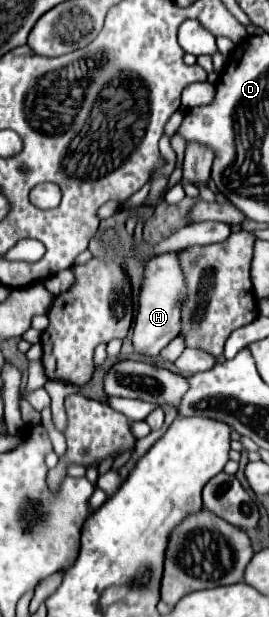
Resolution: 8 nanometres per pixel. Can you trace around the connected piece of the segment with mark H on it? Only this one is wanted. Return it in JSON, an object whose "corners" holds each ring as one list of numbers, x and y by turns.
{"corners":[[178,251,152,257,144,269,144,279,138,293,138,313,136,313,134,335,132,335,134,351,138,355,156,357,180,333,180,323,182,323,180,309,186,297,188,297,188,289,184,285,184,273,180,269]]}

